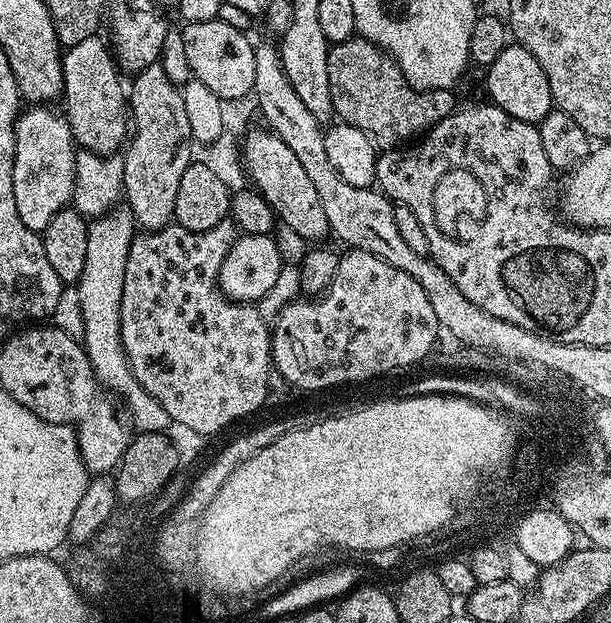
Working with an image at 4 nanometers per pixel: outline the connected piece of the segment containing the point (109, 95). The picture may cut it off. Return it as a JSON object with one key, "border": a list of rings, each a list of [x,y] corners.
{"border":[[[97,34],[86,37],[76,45],[67,48],[62,56],[62,85],[64,114],[69,122],[69,129],[75,144],[79,148],[88,149],[98,154],[115,154],[125,142],[128,135],[128,97],[125,86],[121,85],[121,77],[116,61],[109,46]]]}

